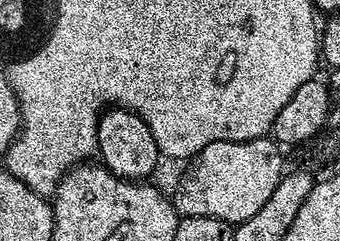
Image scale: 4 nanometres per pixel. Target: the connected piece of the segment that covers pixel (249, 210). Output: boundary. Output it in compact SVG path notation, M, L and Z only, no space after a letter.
M269 137L264 139L252 139L247 142L231 142L225 140L223 142L212 142L210 145L207 145L195 155L193 159L188 162L188 167L177 187L176 193L173 193L174 207L178 213L178 216L182 218L189 218L191 216L211 216L213 219L219 219L226 222L229 225L236 225L247 220L248 217L253 217L255 213L259 211L267 203L267 199L271 197L271 193L275 191L275 185L281 180L281 176L284 174L285 168L283 168L283 159L280 153L280 146Z

